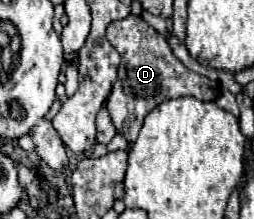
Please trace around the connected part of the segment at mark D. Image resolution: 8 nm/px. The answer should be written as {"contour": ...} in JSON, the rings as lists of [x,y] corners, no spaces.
{"contour":[[[125,17],[119,21],[111,21],[107,25],[107,37],[109,43],[119,51],[121,63],[119,63],[119,77],[113,83],[107,111],[111,115],[111,121],[119,135],[123,135],[129,143],[137,139],[137,133],[143,125],[145,115],[157,107],[161,101],[175,99],[175,97],[197,97],[201,101],[215,101],[221,93],[221,87],[217,81],[211,81],[199,73],[193,73],[187,69],[171,51],[167,39],[159,35],[149,23],[145,23],[141,17]]]}

